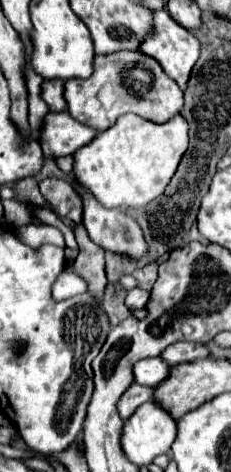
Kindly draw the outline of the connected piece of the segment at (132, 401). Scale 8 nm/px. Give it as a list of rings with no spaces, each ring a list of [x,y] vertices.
[[[133,383],[133,387],[129,387],[129,391],[125,391],[125,395],[121,397],[121,403],[117,405],[117,409],[121,411],[121,419],[127,421],[141,403],[145,403],[153,397],[153,391],[155,391],[153,387],[143,387],[139,383]]]

